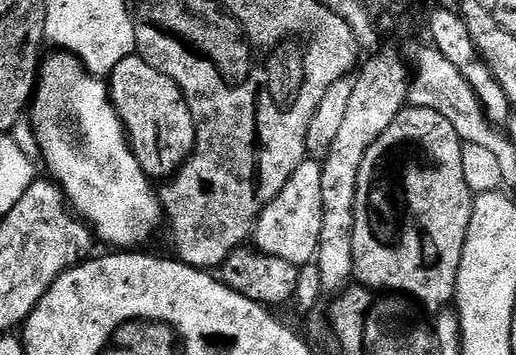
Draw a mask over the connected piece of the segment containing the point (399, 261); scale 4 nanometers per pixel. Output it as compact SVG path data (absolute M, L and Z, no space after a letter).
M412 107L402 109L395 123L371 143L371 151L363 155L363 167L359 167L353 248L353 276L366 289L408 295L432 311L444 310L448 306L445 304L456 298L459 263L475 196L463 179L462 146L455 127L439 111Z

